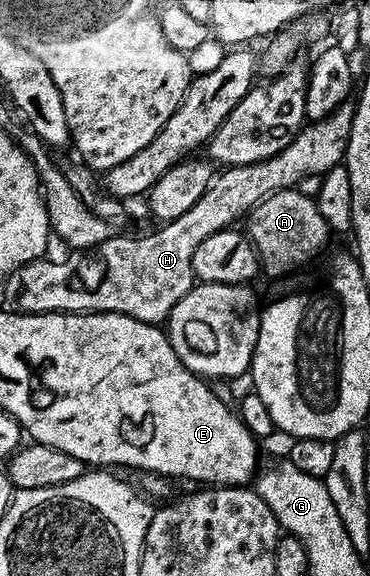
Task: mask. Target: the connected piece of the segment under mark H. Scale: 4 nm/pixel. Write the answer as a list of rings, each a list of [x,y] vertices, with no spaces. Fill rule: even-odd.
[[[350,103],[341,105],[336,111],[332,111],[332,115],[303,124],[300,132],[292,139],[292,143],[288,143],[288,147],[284,147],[284,151],[280,151],[275,157],[251,165],[232,165],[223,168],[210,182],[210,188],[196,204],[188,207],[188,211],[184,211],[180,219],[159,224],[155,233],[146,233],[142,238],[111,235],[97,246],[98,257],[94,251],[74,251],[69,254],[71,257],[66,257],[63,261],[39,259],[21,265],[16,274],[17,308],[23,313],[123,313],[149,325],[165,322],[170,316],[172,307],[176,307],[180,299],[187,297],[196,284],[192,271],[192,255],[196,247],[200,247],[200,243],[208,239],[208,235],[216,235],[216,231],[229,229],[235,223],[241,222],[264,198],[279,193],[281,189],[297,187],[305,176],[317,173],[325,175],[330,169],[343,164],[353,118],[354,105]]]

